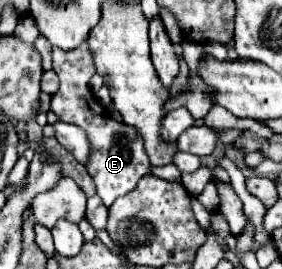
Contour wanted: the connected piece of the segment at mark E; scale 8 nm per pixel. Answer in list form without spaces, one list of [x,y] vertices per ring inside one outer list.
[[[87,44],[77,46],[73,52],[61,52],[61,48],[53,48],[53,70],[59,76],[59,90],[51,96],[51,110],[59,116],[61,122],[77,124],[83,128],[91,142],[91,160],[89,174],[95,180],[97,194],[105,206],[111,206],[115,198],[131,192],[139,178],[149,174],[149,158],[145,156],[145,146],[141,142],[141,134],[133,126],[125,126],[125,122],[117,122],[107,118],[101,110],[105,110],[99,102],[93,100],[89,80],[95,74],[93,58]]]

